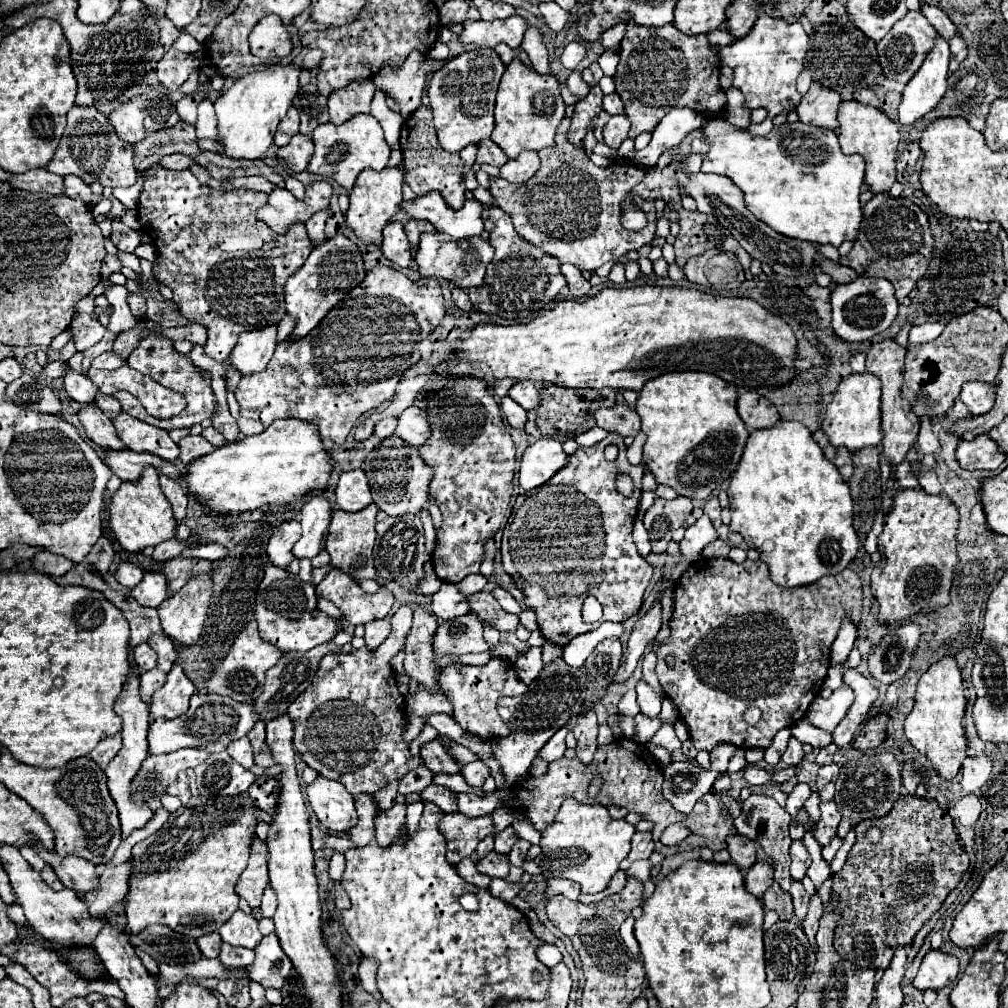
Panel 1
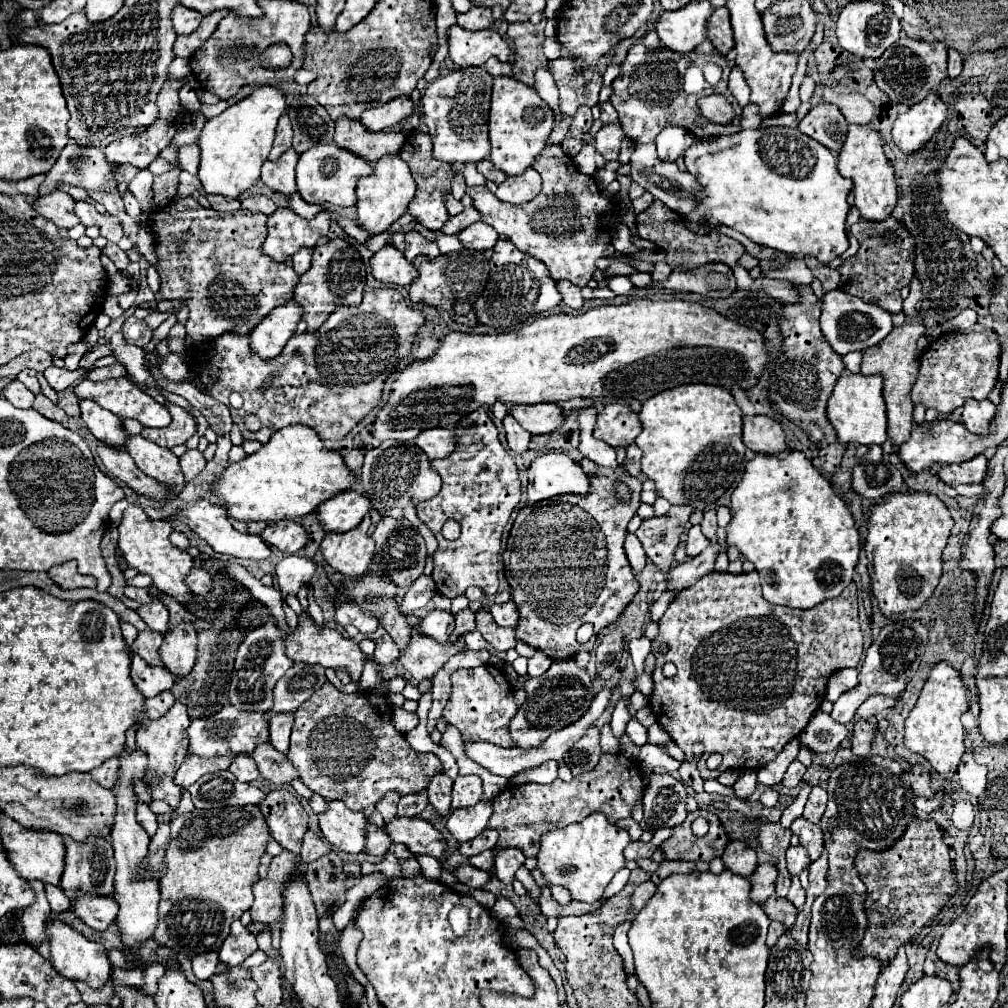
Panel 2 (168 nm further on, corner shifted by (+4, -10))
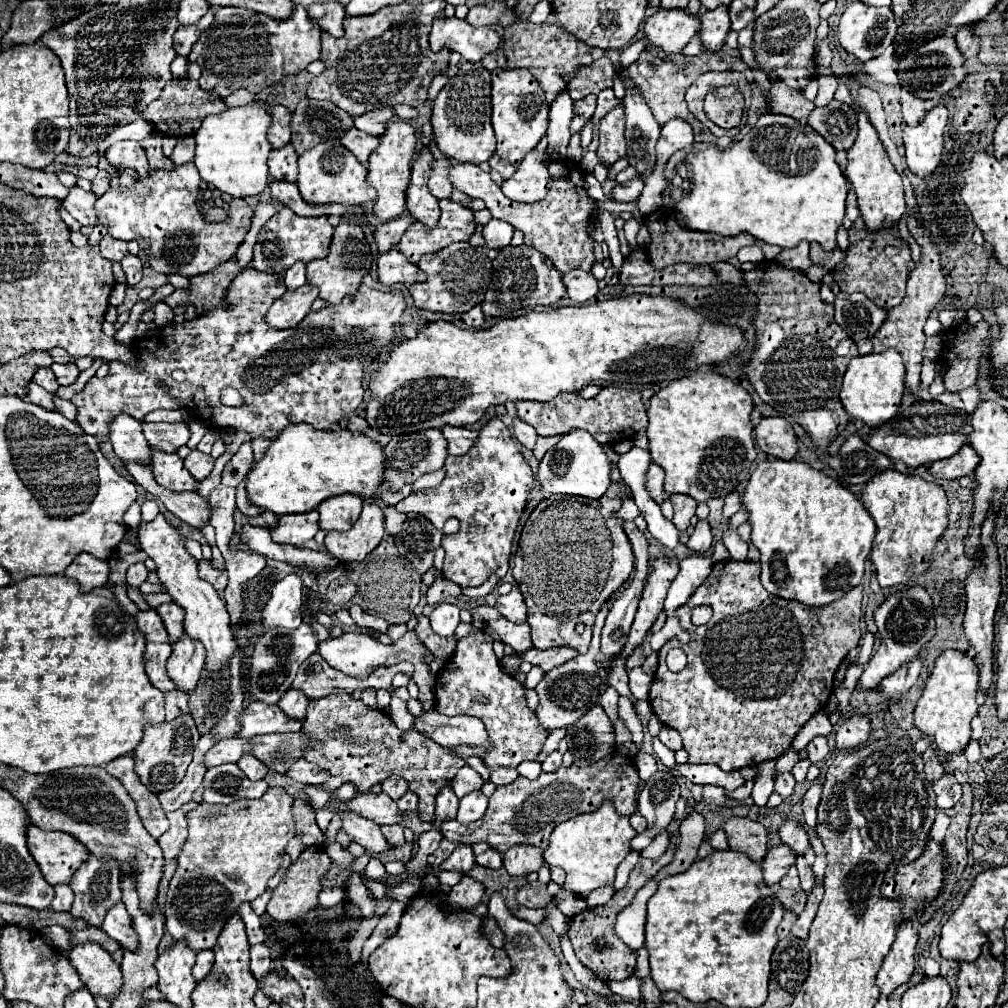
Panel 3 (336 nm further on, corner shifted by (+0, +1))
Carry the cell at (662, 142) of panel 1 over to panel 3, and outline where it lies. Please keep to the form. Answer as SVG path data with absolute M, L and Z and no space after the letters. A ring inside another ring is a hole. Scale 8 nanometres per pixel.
M677 118L677 120L669 120L663 128L661 128L661 136L657 142L657 166L667 164L667 160L683 148L689 148L693 144L693 130L691 126Z

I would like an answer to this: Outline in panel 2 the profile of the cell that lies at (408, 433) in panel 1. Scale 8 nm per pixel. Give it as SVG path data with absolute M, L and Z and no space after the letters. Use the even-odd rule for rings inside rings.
M443 427L425 429L415 437L415 445L429 457L429 459L441 459L449 455L455 449L453 433Z

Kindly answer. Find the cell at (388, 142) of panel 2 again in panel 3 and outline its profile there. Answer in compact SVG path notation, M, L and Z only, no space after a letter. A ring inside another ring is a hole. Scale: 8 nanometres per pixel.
M353 128L353 130L349 130L349 134L345 134L345 138L343 138L341 142L343 142L343 146L345 146L361 164L367 164L369 154L377 148L379 136L369 136L369 134L359 132L357 128Z

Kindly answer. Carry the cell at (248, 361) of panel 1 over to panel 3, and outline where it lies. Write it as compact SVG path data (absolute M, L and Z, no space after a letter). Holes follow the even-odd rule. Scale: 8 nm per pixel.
M301 286L297 290L285 292L267 312L269 326L273 328L293 328L297 326L311 310L311 304L319 296L319 288L315 286Z

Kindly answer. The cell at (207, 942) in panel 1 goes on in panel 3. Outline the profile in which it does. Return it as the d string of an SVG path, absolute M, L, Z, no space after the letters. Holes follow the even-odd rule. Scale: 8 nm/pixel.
M211 950L197 952L197 962L193 966L193 976L195 976L197 982L201 982L209 974L209 970L213 966L213 958L215 958L215 954Z

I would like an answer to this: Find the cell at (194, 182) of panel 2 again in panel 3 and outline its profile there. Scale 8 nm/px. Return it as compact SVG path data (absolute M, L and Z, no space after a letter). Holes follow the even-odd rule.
M193 162L177 164L173 170L157 170L143 182L139 180L133 186L117 186L105 192L97 200L99 222L113 238L127 242L137 240L147 258L155 262L151 268L159 274L191 278L211 272L215 266L229 262L235 256L251 228L253 210L247 200L234 198L229 203L227 220L209 224L197 210L199 186L201 178Z

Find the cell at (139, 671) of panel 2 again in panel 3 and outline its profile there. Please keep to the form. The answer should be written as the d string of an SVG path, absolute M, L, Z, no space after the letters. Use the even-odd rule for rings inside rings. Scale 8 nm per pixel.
M155 642L147 644L147 654L145 654L147 676L149 676L151 684L155 688L159 688L161 692L169 692L169 690L175 688L173 682L169 682L169 676L167 676L167 670L165 670L165 662L167 662L169 656L171 656L169 644L155 644Z

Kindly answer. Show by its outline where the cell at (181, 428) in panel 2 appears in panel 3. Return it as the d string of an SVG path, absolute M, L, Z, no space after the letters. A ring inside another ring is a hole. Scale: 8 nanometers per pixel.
M185 422L177 424L143 424L143 434L147 438L147 444L161 452L177 452L183 444L189 440L189 428Z

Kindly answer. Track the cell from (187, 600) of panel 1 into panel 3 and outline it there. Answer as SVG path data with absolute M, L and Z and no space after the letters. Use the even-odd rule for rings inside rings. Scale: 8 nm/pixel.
M181 638L173 644L173 654L167 662L167 676L175 682L177 690L191 694L197 688L205 664L205 648L193 638Z

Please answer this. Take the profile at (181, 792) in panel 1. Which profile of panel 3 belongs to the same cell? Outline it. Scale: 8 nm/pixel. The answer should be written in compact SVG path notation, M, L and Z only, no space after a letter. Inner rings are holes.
M183 714L173 722L147 726L139 746L133 752L135 772L139 774L141 784L147 786L147 790L153 794L171 790L175 784L179 784L187 772L187 766L193 760L193 750L197 746L197 740L199 740L199 732L191 714Z

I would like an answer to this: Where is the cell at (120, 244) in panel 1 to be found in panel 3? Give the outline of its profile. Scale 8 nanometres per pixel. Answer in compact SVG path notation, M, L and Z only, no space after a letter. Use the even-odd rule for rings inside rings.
M109 234L101 240L101 256L103 258L107 258L111 262L119 262L119 260L123 260L125 254L127 254L127 242L117 240Z

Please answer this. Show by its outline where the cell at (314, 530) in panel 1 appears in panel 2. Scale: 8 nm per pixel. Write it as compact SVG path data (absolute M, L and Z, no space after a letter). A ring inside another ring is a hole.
M287 555L277 563L277 583L281 597L285 599L289 593L297 593L317 571L317 565L311 557Z

